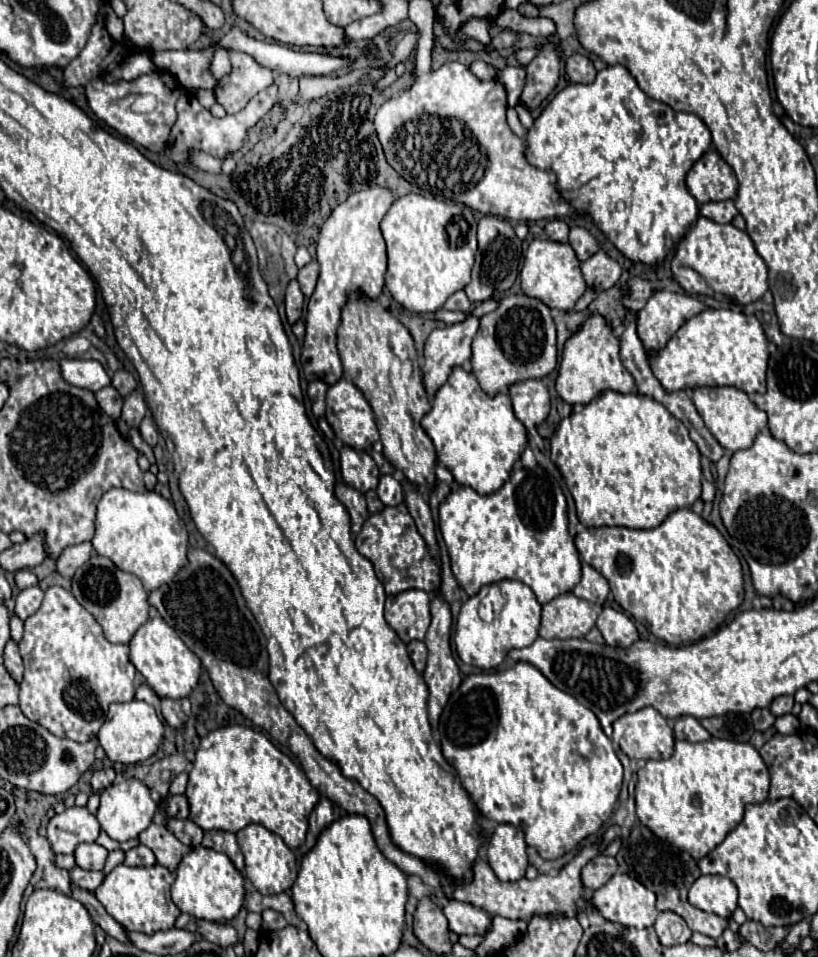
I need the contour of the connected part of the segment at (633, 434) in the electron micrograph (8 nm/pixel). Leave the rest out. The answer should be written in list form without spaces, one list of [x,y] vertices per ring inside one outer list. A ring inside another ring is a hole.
[[[606,390],[590,404],[576,408],[558,424],[552,436],[552,462],[560,468],[564,482],[574,496],[580,522],[588,528],[656,528],[670,512],[678,508],[690,508],[702,492],[700,452],[698,446],[690,440],[688,428],[660,402],[642,394]]]

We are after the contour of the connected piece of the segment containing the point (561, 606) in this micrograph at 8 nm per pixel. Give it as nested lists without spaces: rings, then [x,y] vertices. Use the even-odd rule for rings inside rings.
[[[572,592],[560,594],[542,606],[540,636],[552,638],[584,638],[596,624],[600,606],[574,596]]]

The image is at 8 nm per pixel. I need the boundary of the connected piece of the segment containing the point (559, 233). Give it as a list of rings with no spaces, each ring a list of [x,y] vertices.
[[[550,220],[544,230],[550,236],[550,240],[568,242],[568,224],[564,220]]]

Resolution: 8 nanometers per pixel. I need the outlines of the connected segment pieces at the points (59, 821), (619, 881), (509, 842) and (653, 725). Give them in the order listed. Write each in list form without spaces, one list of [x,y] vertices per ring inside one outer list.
[[[66,808],[48,822],[48,842],[54,852],[74,854],[80,842],[96,842],[100,824],[88,808]]]
[[[616,872],[606,886],[598,888],[590,904],[610,922],[634,928],[650,928],[656,922],[656,894],[628,874]]]
[[[498,824],[488,842],[488,864],[502,882],[524,878],[528,854],[522,830],[510,824]]]
[[[654,708],[620,716],[614,722],[612,740],[632,760],[660,760],[674,752],[672,728]]]

